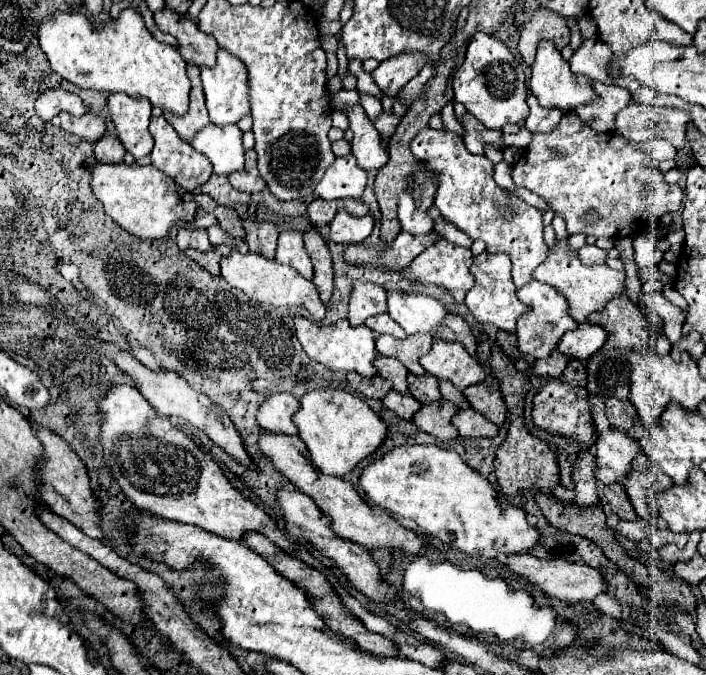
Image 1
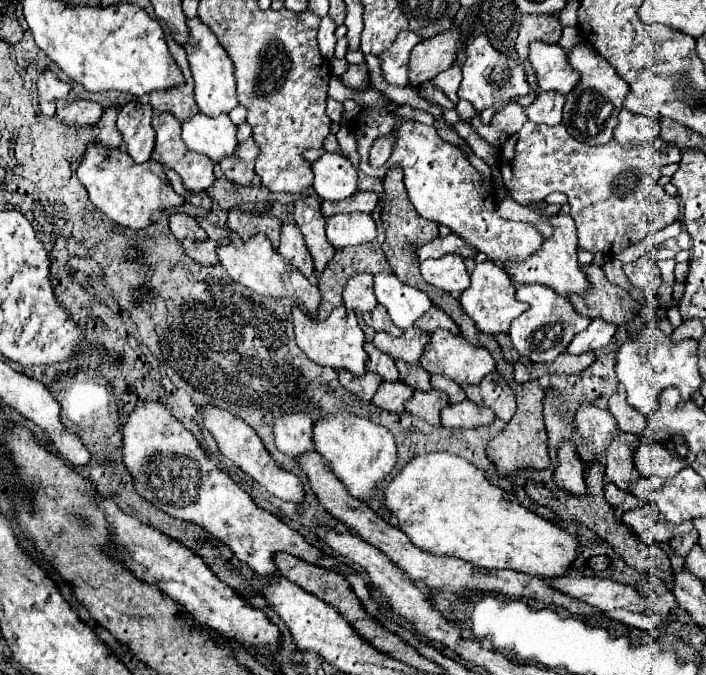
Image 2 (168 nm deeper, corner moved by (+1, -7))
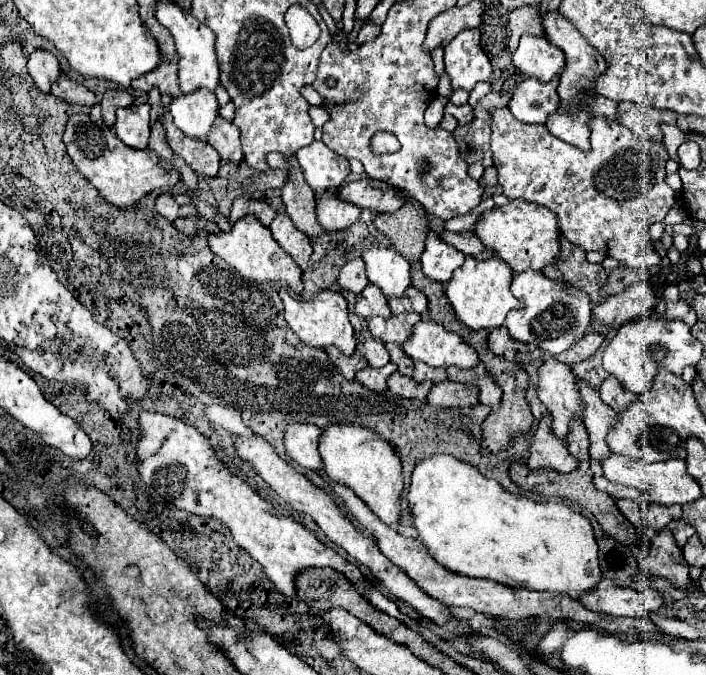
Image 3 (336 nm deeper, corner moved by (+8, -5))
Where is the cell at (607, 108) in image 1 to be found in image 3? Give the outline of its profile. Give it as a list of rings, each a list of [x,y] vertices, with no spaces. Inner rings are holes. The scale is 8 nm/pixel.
[[[542,13],[542,15],[544,15],[546,37],[558,49],[562,49],[566,55],[566,67],[560,75],[560,85],[558,85],[560,105],[548,117],[546,127],[554,137],[558,137],[558,139],[582,149],[582,151],[588,151],[590,149],[590,119],[594,117],[590,113],[590,103],[596,97],[594,79],[600,77],[608,65],[606,65],[604,57],[600,53],[596,53],[596,49],[592,45],[588,45],[586,39],[580,33],[576,33],[576,27],[572,27],[572,23],[568,23],[560,13]]]

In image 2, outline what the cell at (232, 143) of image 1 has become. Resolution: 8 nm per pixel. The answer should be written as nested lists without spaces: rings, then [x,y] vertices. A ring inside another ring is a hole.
[[[197,113],[181,123],[181,137],[185,145],[201,155],[211,157],[215,163],[225,155],[233,155],[237,147],[237,127],[225,117],[207,117],[205,113]]]

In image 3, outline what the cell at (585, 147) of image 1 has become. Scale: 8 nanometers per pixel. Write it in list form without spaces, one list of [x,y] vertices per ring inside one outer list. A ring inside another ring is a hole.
[[[508,107],[494,109],[492,113],[492,153],[494,167],[498,169],[498,183],[504,189],[504,195],[510,199],[526,199],[530,203],[544,205],[558,215],[562,235],[576,247],[584,251],[598,251],[616,261],[626,263],[634,269],[646,269],[658,265],[662,259],[650,243],[650,225],[662,221],[668,209],[674,205],[674,191],[666,185],[664,165],[668,161],[668,151],[662,143],[648,141],[618,121],[604,117],[590,120],[591,150],[580,151],[552,133],[546,125],[528,125],[508,111]]]

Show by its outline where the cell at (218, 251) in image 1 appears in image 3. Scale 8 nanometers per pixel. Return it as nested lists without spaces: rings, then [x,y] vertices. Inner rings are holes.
[[[196,217],[196,219],[176,219],[174,227],[176,227],[178,231],[182,231],[184,235],[190,235],[190,237],[192,237],[192,235],[196,235],[198,231],[208,231],[208,233],[220,233],[218,225],[212,225],[212,223],[204,221],[204,219],[200,219],[200,217]]]

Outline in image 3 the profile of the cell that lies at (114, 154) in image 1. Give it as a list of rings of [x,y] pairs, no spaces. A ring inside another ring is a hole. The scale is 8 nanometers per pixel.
[[[110,89],[102,95],[102,119],[106,123],[106,127],[112,127],[116,121],[116,109],[118,107],[128,107],[132,103],[132,97],[126,91],[118,91],[118,89]]]

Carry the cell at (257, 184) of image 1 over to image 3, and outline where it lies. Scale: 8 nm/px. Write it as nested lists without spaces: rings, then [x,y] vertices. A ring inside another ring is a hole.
[[[220,115],[212,127],[212,131],[208,133],[208,143],[220,153],[222,161],[232,161],[232,163],[240,163],[242,161],[242,149],[240,149],[240,131],[224,121]]]

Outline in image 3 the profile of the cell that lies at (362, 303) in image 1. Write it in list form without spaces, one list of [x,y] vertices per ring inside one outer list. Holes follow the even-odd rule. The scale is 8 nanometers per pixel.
[[[356,259],[356,261],[350,261],[342,267],[340,271],[340,277],[338,277],[338,283],[344,291],[350,291],[354,295],[362,293],[364,287],[368,285],[368,279],[366,279],[366,273],[364,273],[364,261],[362,259]]]

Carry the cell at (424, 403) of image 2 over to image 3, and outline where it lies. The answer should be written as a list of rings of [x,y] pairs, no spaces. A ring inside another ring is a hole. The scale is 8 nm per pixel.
[[[394,373],[392,379],[388,379],[388,389],[390,389],[394,395],[404,397],[404,399],[416,399],[416,401],[420,401],[420,403],[426,403],[426,397],[428,397],[432,385],[434,385],[434,383],[428,383],[428,381],[416,383],[414,379],[408,379],[408,377],[400,375],[400,373]]]

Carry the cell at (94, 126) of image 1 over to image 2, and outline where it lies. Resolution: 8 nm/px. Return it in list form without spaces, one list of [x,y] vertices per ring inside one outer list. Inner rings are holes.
[[[63,99],[57,105],[57,119],[67,125],[95,125],[103,113],[103,107],[87,99]]]

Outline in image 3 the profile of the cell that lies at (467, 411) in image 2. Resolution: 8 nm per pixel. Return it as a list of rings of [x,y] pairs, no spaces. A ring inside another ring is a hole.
[[[444,381],[432,387],[428,395],[428,403],[432,407],[446,407],[446,409],[462,409],[474,407],[480,397],[480,389],[476,385],[462,385],[454,381]]]

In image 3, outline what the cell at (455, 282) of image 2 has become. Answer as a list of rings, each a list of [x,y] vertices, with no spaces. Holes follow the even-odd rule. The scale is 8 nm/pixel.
[[[428,233],[425,249],[420,257],[422,271],[428,279],[438,281],[438,283],[448,283],[454,269],[460,267],[464,259],[466,257],[460,251],[440,241],[438,235]]]

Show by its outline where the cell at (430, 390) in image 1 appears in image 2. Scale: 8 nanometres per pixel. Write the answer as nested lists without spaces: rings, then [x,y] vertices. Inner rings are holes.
[[[395,361],[401,379],[411,387],[411,389],[423,389],[429,391],[431,383],[429,383],[429,373],[421,367],[421,365],[407,365],[405,361]]]

